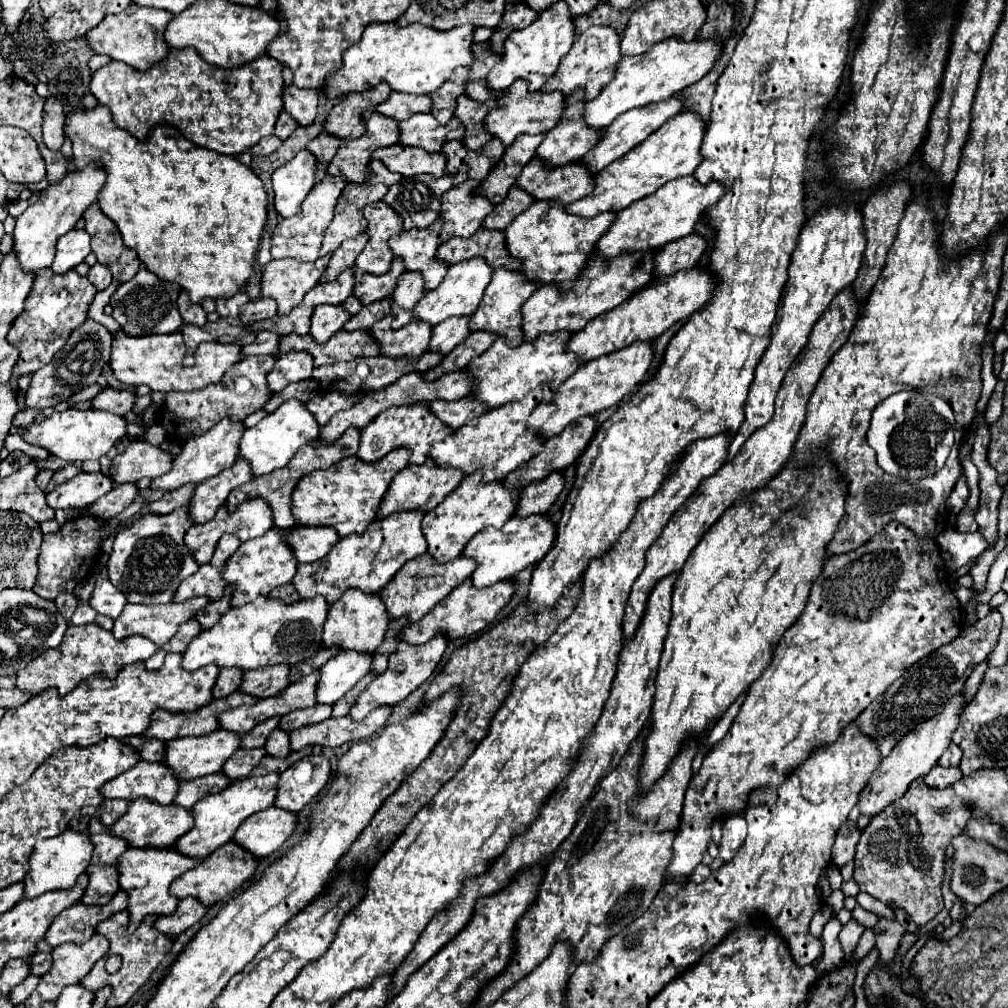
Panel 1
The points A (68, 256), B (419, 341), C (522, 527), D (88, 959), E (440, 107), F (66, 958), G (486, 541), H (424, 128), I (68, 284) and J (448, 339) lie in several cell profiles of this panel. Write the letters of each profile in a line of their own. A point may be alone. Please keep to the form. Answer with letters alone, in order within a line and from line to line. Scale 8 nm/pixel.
A
B
C G
D F
E
H
I
J

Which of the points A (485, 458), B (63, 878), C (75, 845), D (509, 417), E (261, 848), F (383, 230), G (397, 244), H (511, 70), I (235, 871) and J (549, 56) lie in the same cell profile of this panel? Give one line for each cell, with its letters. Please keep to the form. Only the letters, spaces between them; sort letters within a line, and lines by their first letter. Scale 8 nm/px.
A D
B C
E
F
G
H J
I

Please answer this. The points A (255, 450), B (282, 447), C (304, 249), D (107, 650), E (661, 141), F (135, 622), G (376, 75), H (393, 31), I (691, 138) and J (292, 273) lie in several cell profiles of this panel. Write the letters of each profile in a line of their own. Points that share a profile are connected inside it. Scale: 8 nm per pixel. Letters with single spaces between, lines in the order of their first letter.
A B
C
D
E I
F
G H
J

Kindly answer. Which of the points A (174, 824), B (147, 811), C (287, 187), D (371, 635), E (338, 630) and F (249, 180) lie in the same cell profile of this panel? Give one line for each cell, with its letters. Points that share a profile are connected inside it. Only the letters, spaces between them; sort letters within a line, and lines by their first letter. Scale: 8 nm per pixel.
A B
C
D E
F

